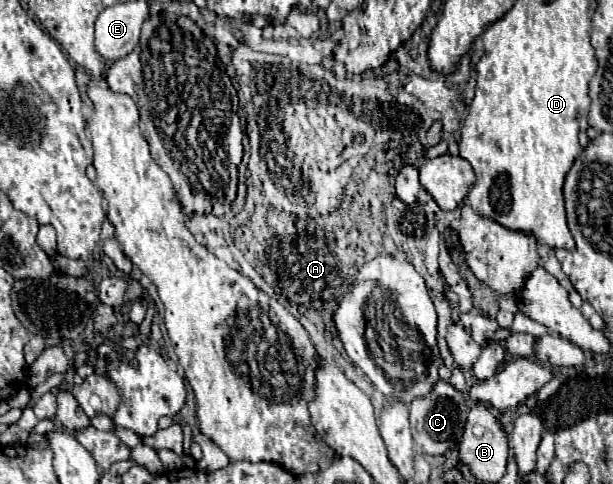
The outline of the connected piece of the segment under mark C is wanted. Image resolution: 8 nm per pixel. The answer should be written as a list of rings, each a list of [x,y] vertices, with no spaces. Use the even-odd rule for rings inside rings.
[[[439,380],[437,384],[433,384],[433,392],[429,392],[429,396],[417,396],[417,400],[411,402],[413,440],[425,454],[443,454],[445,450],[457,446],[463,434],[465,420],[467,420],[465,398],[459,390],[455,390],[445,380]]]

